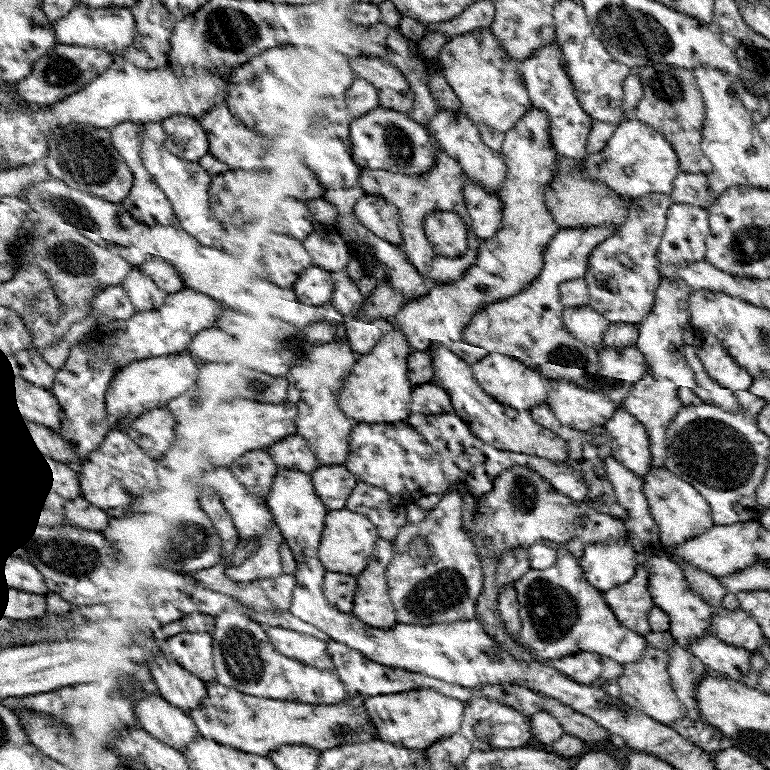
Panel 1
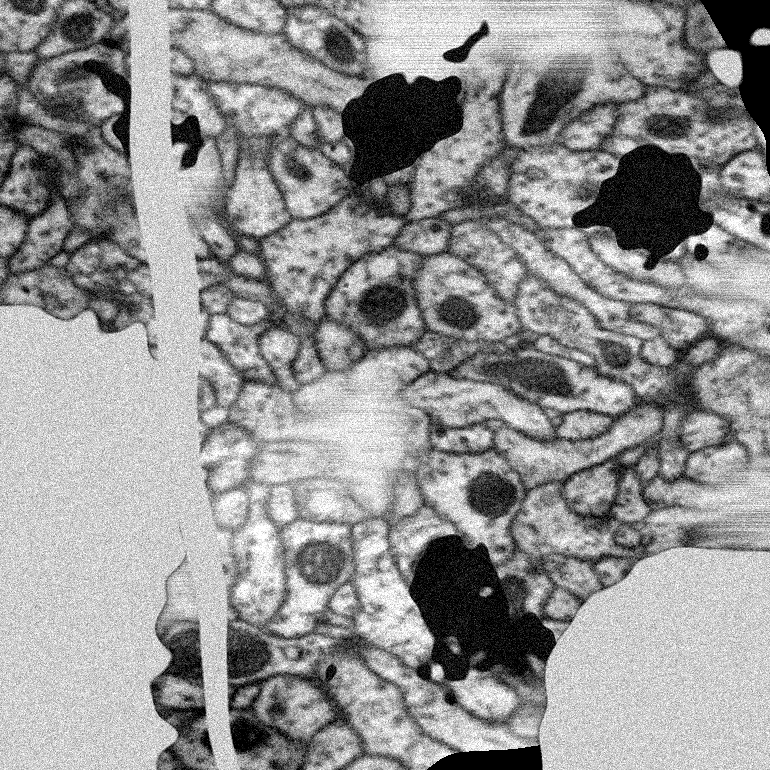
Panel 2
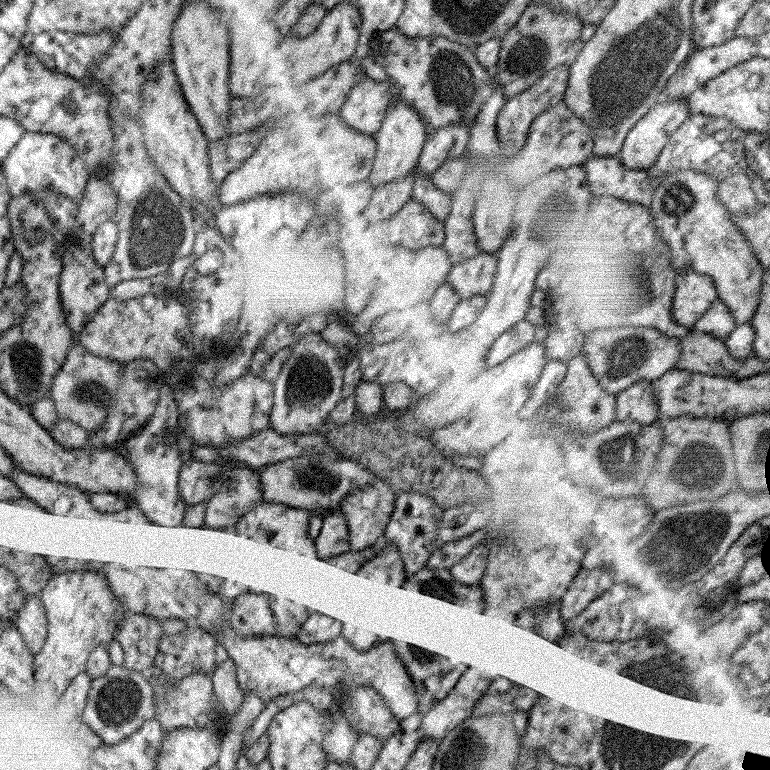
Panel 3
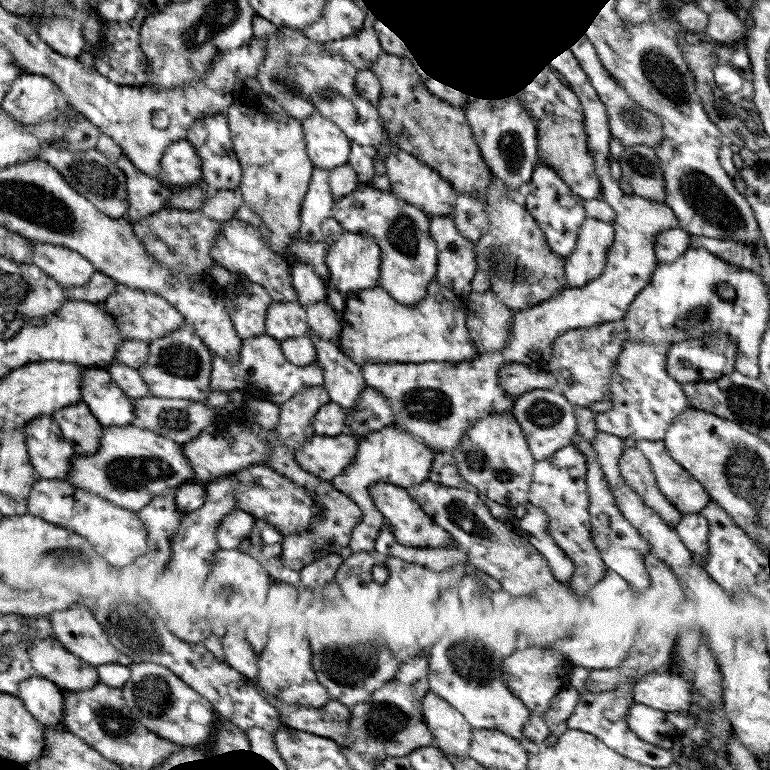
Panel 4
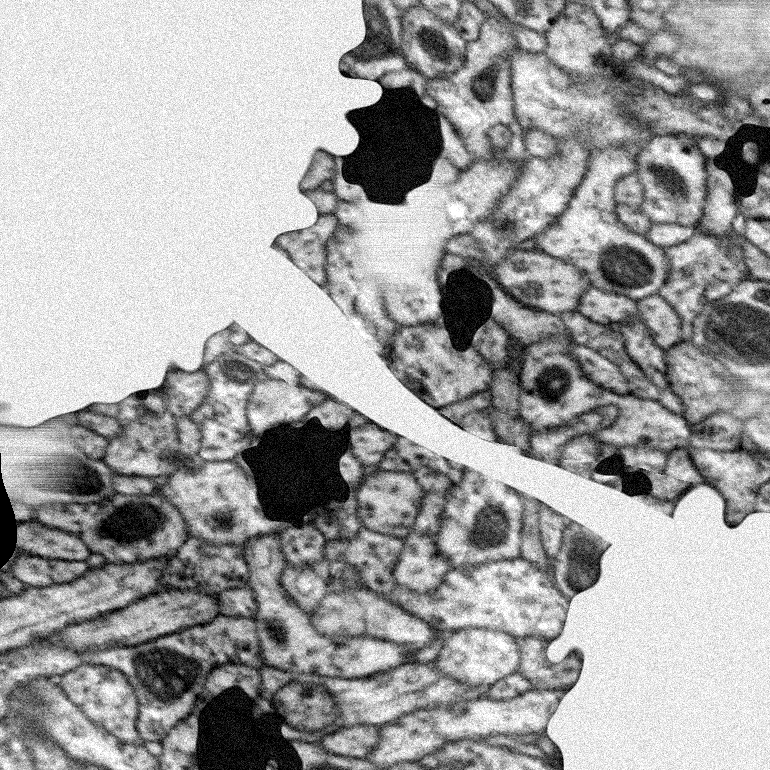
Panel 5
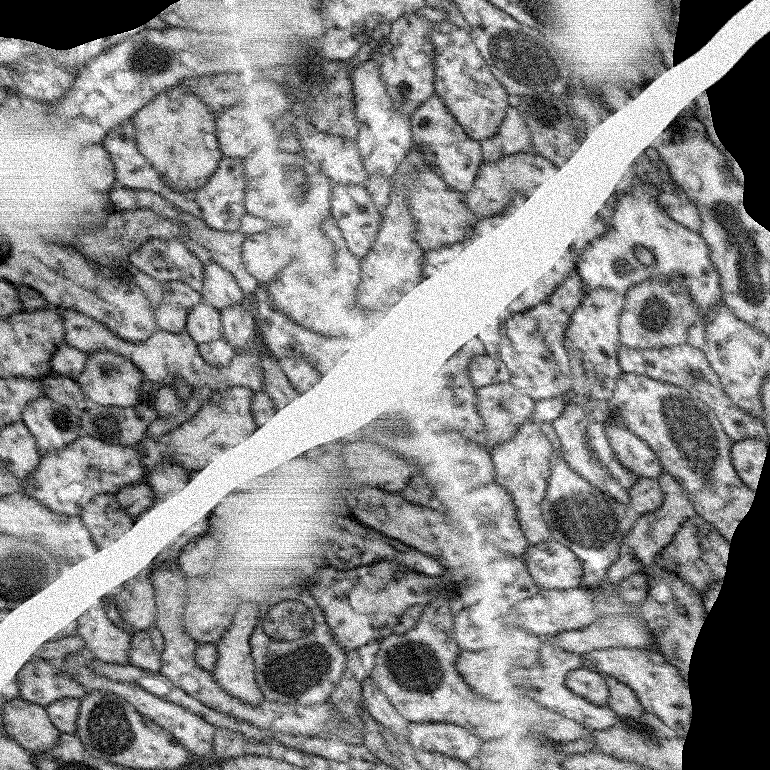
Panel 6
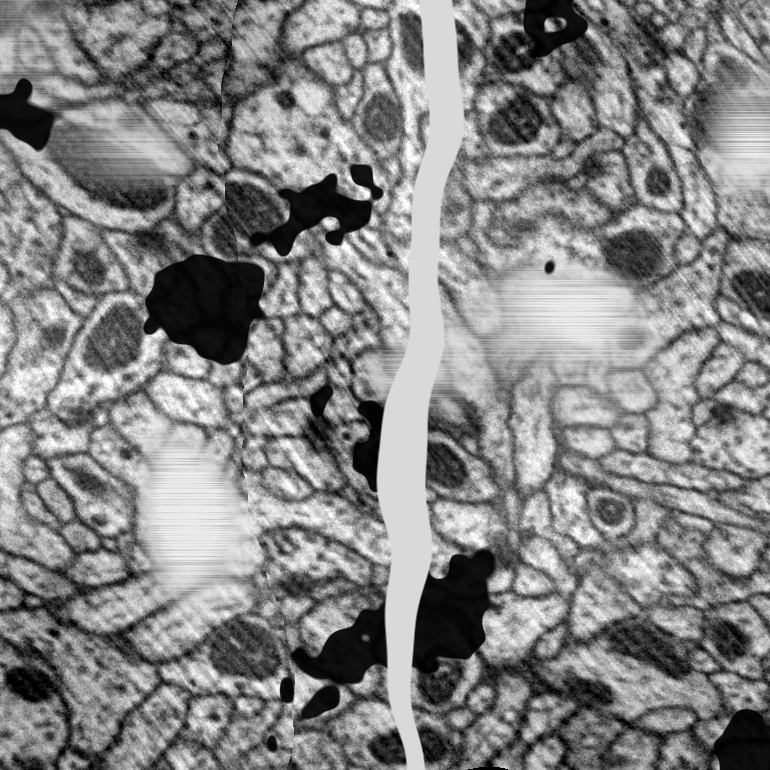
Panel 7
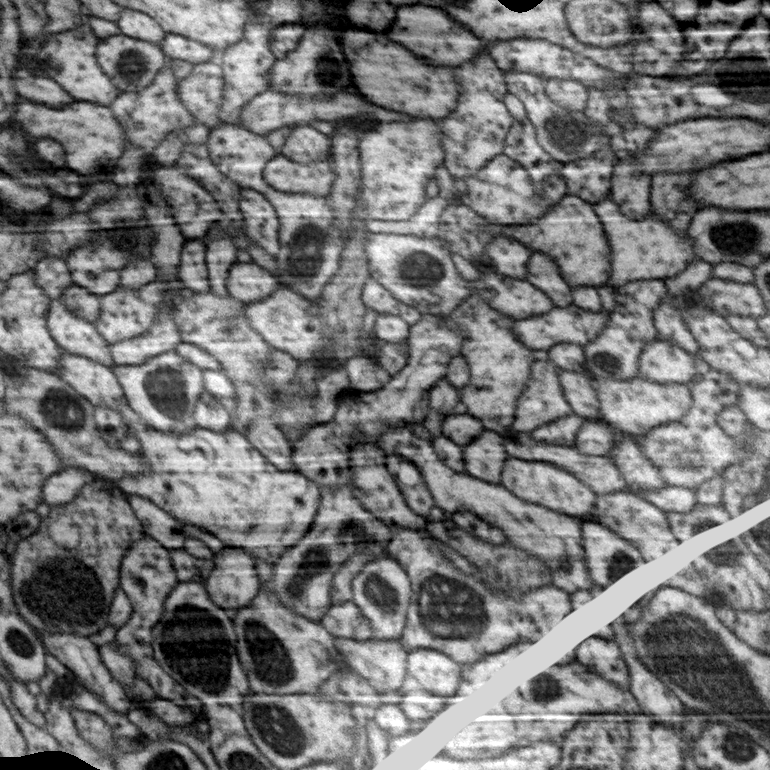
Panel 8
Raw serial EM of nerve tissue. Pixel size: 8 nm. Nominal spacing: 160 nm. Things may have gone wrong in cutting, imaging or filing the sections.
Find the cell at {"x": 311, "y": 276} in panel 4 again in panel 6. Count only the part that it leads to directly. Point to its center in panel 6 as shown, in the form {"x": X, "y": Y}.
{"x": 218, "y": 288}

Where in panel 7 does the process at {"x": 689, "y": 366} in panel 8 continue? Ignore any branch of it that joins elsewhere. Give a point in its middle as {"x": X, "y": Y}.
{"x": 136, "y": 416}

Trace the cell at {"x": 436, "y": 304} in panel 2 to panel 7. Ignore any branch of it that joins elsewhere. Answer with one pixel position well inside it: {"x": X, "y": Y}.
{"x": 590, "y": 442}

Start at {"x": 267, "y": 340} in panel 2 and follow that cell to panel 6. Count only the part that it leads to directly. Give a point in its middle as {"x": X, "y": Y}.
{"x": 219, "y": 436}

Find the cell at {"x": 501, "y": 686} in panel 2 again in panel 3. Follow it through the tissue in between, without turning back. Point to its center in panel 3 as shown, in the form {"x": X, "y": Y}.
{"x": 81, "y": 393}

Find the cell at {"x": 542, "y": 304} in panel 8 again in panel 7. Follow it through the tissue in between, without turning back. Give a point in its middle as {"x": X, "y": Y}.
{"x": 311, "y": 458}

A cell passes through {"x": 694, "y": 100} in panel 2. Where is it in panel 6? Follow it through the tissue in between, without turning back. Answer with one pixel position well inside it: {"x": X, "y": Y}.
{"x": 685, "y": 367}

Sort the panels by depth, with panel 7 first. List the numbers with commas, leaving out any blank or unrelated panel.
7, 3, 8, 5, 1, 6, 4, 2

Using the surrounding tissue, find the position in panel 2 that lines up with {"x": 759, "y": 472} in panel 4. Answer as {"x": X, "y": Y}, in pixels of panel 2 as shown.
{"x": 714, "y": 179}

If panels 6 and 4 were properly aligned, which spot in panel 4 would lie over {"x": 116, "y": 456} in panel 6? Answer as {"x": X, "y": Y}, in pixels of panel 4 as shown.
{"x": 185, "y": 450}

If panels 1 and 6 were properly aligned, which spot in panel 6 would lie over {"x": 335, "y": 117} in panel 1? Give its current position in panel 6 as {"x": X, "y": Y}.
{"x": 241, "y": 169}

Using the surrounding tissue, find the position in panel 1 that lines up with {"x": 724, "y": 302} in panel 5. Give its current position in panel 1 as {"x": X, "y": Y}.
{"x": 702, "y": 419}

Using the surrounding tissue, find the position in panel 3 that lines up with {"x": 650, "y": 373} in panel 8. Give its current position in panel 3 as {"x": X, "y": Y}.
{"x": 371, "y": 108}

